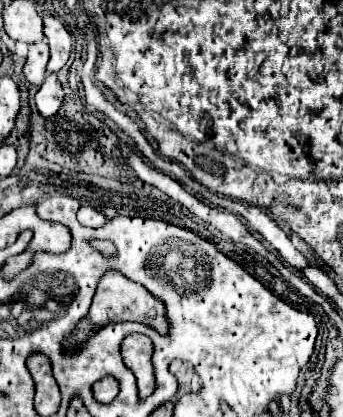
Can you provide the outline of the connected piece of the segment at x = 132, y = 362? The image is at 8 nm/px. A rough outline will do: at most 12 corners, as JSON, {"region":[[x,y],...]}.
{"region":[[148,337],[124,339],[122,357],[136,377],[140,399],[156,387]]}

